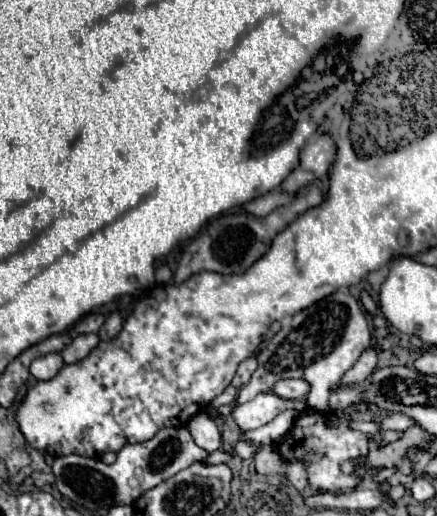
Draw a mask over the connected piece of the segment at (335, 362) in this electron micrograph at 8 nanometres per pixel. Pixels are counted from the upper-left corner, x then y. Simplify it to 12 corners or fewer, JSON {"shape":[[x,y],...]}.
{"shape":[[338,289],[282,323],[236,403],[306,379],[312,409],[368,345]]}

